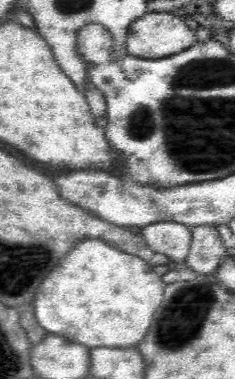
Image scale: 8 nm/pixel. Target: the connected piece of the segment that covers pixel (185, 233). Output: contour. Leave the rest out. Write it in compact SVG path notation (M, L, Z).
M162 221L142 227L141 235L152 250L182 265L190 252L192 231L182 223Z

